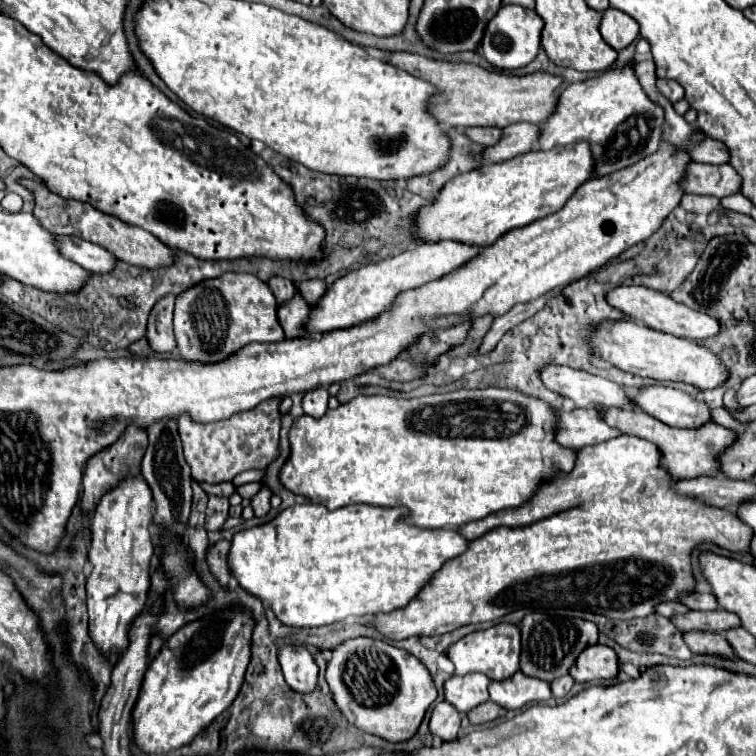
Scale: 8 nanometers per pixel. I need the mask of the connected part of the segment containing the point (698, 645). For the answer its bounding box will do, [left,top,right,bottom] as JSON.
[683,632,733,656]

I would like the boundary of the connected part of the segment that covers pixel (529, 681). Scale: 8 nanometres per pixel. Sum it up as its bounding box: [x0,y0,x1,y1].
[489,672,551,710]

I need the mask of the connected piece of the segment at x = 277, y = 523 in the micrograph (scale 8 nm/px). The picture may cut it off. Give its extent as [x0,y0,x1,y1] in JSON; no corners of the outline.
[227,504,467,626]

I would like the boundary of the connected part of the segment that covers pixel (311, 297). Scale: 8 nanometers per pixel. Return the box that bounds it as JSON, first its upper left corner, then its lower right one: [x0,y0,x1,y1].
[299,280,327,304]

